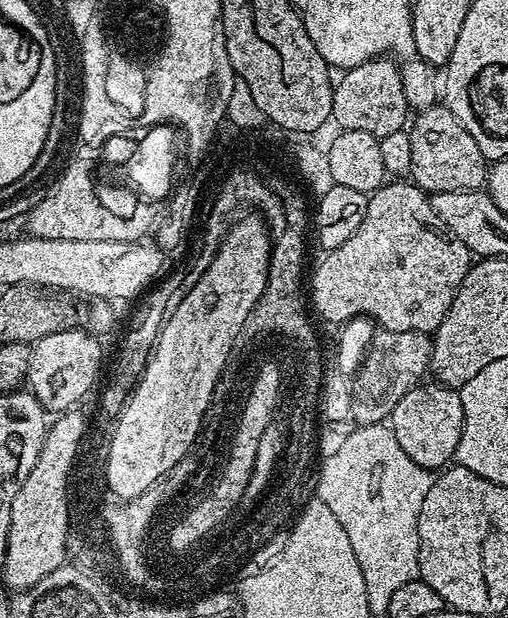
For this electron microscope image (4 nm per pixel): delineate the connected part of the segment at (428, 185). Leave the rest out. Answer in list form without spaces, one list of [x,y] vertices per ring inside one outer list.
[[[445,105],[423,107],[413,116],[408,130],[412,141],[412,169],[409,178],[415,187],[427,193],[476,191],[486,182],[488,160],[486,154],[472,141],[472,133]]]

